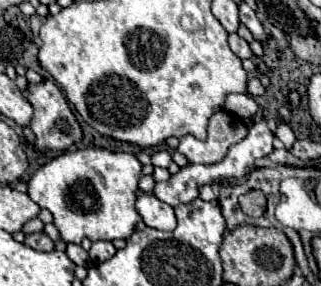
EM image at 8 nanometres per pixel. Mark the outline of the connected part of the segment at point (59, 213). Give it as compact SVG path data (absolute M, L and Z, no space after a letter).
M88 147L66 151L57 159L45 163L27 183L27 195L39 205L53 213L53 223L59 231L59 239L63 243L77 243L87 237L91 241L113 241L113 239L129 239L135 231L135 225L141 221L141 215L135 209L135 199L139 191L141 179L141 163L131 153L113 153L105 148Z

